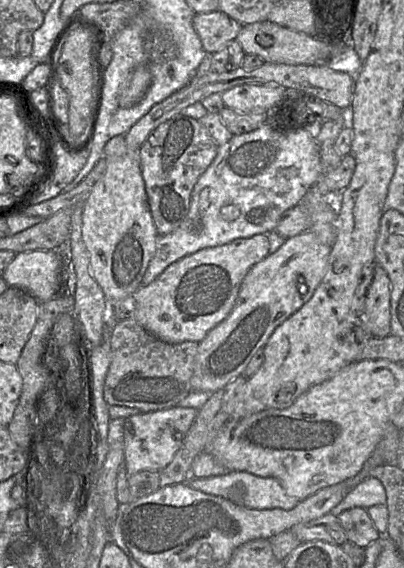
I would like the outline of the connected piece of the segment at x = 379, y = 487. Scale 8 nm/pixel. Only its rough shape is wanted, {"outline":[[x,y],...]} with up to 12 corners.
{"outline":[[368,476],[330,510],[338,516],[353,507],[386,505],[378,478]]}

